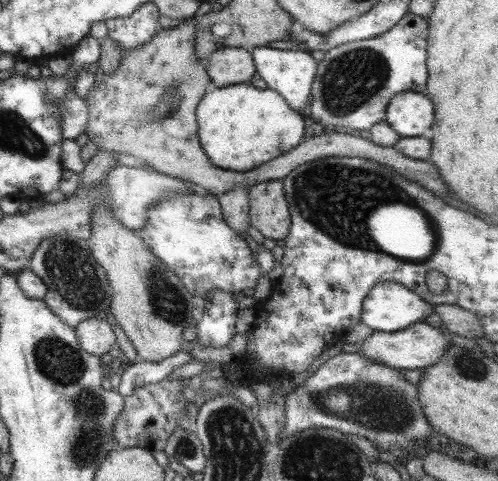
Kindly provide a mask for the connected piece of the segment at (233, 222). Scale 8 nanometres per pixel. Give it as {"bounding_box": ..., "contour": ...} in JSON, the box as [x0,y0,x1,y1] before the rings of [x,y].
{"bounding_box":[217,187,249,234],"contour":[[[235,187],[217,197],[224,221],[235,231],[242,234],[249,226],[248,188]]]}

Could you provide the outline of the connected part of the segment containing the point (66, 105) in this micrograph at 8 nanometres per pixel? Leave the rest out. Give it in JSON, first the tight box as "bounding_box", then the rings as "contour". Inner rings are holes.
{"bounding_box":[61,89,88,140],"contour":[[[75,89],[63,97],[63,109],[61,109],[62,137],[67,140],[77,138],[83,134],[88,121],[87,104],[75,94]]]}

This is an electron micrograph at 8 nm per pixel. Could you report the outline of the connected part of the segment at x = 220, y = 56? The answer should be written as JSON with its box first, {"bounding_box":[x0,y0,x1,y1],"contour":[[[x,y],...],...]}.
{"bounding_box":[206,48,255,88],"contour":[[[223,48],[210,54],[206,66],[206,74],[213,84],[219,88],[233,84],[249,84],[255,74],[255,68],[249,49]]]}

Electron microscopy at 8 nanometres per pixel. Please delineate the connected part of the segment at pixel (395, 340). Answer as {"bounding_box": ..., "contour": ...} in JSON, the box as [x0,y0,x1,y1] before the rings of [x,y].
{"bounding_box":[356,321,450,370],"contour":[[[419,321],[410,324],[403,330],[386,333],[373,331],[361,344],[356,344],[356,346],[357,353],[369,357],[372,361],[399,370],[415,370],[415,368],[420,369],[435,364],[444,355],[450,343],[448,336],[443,335],[438,328]]]}

